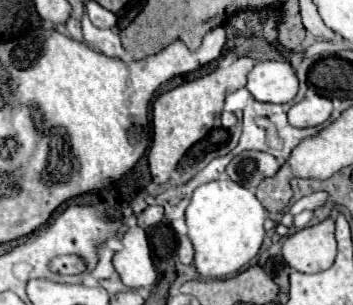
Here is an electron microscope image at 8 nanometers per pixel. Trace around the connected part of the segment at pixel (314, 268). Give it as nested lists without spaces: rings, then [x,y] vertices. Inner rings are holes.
[[[331,214],[323,222],[291,234],[283,242],[283,258],[293,270],[315,274],[333,265],[337,252],[336,216]]]

